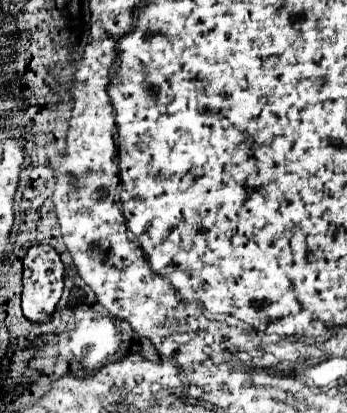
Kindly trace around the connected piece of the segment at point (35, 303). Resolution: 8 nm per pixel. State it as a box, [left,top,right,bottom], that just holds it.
[23,246,63,322]

